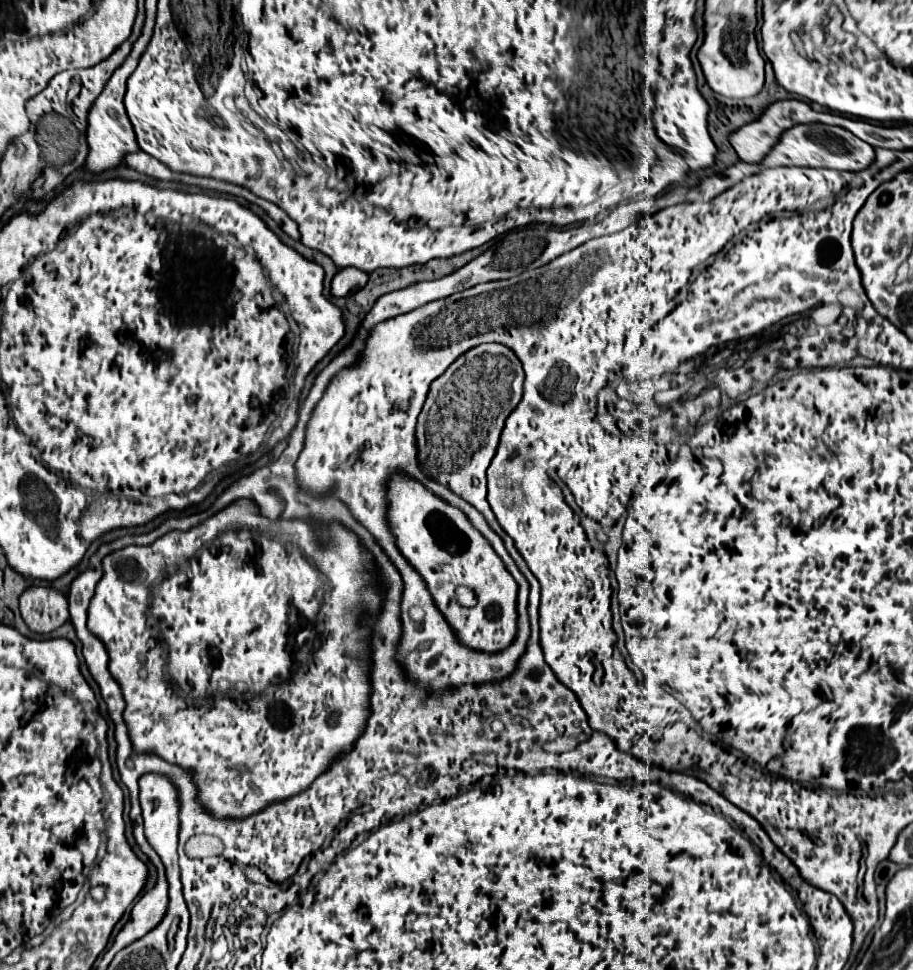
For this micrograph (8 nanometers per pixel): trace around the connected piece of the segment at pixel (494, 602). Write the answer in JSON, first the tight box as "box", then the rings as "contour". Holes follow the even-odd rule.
{"box":[389,475,517,651],"contour":[[[395,475],[389,487],[389,523],[391,529],[395,529],[399,551],[421,573],[433,601],[459,639],[481,651],[505,649],[515,635],[517,583],[487,539],[471,527],[467,517],[459,509],[431,495],[431,491],[423,489],[417,481]],[[461,585],[475,591],[475,607],[459,605],[455,589]]]}

